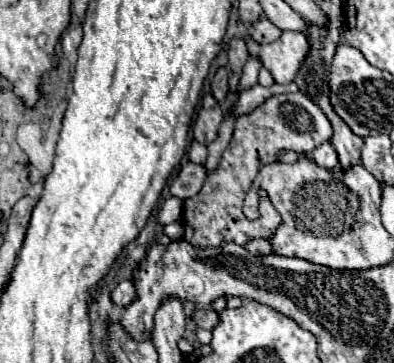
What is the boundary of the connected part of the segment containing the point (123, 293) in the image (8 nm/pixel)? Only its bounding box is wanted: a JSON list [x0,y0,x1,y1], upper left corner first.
[111,280,135,306]

